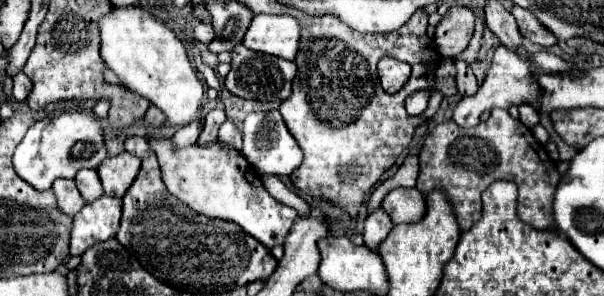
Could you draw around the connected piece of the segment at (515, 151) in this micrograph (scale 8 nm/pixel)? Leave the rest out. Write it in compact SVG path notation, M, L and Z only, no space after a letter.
M494 109L490 113L488 121L482 121L480 125L476 125L472 129L464 129L450 119L450 121L436 125L436 129L426 137L424 147L420 151L420 175L418 175L416 189L422 193L442 191L444 195L448 195L448 199L454 207L460 231L468 231L482 217L480 195L496 179L514 181L518 185L518 217L520 217L520 221L524 221L526 225L530 225L534 229L550 227L552 219L548 219L548 211L552 209L552 191L556 189L556 183L560 181L560 173L558 173L554 161L548 157L544 145L536 141L532 129L522 125L518 119L512 119L508 111Z

